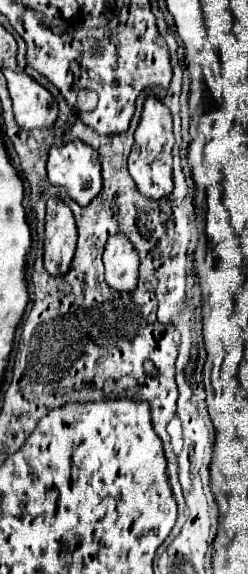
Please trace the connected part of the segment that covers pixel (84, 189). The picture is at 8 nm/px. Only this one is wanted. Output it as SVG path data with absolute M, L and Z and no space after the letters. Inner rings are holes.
M75 140L75 142L67 142L63 146L53 146L49 152L49 160L47 160L47 178L51 186L57 188L65 188L67 194L79 204L79 206L89 206L101 192L101 162L99 162L99 154Z

